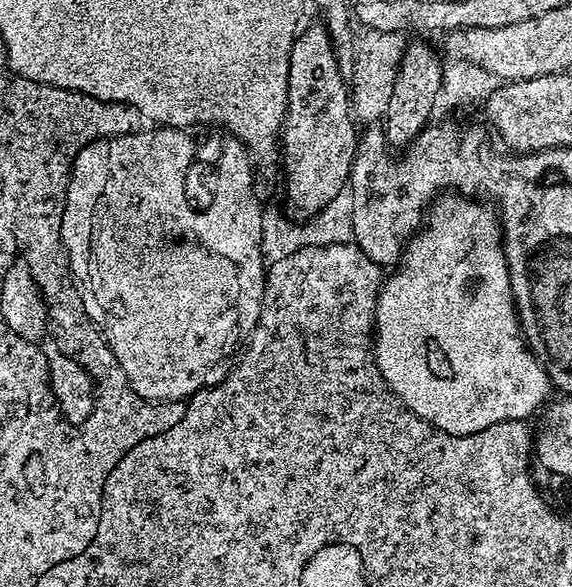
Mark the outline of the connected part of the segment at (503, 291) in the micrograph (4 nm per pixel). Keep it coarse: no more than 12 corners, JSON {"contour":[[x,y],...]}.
{"contour":[[435,197],[387,273],[372,361],[468,436],[551,397],[502,227]]}

